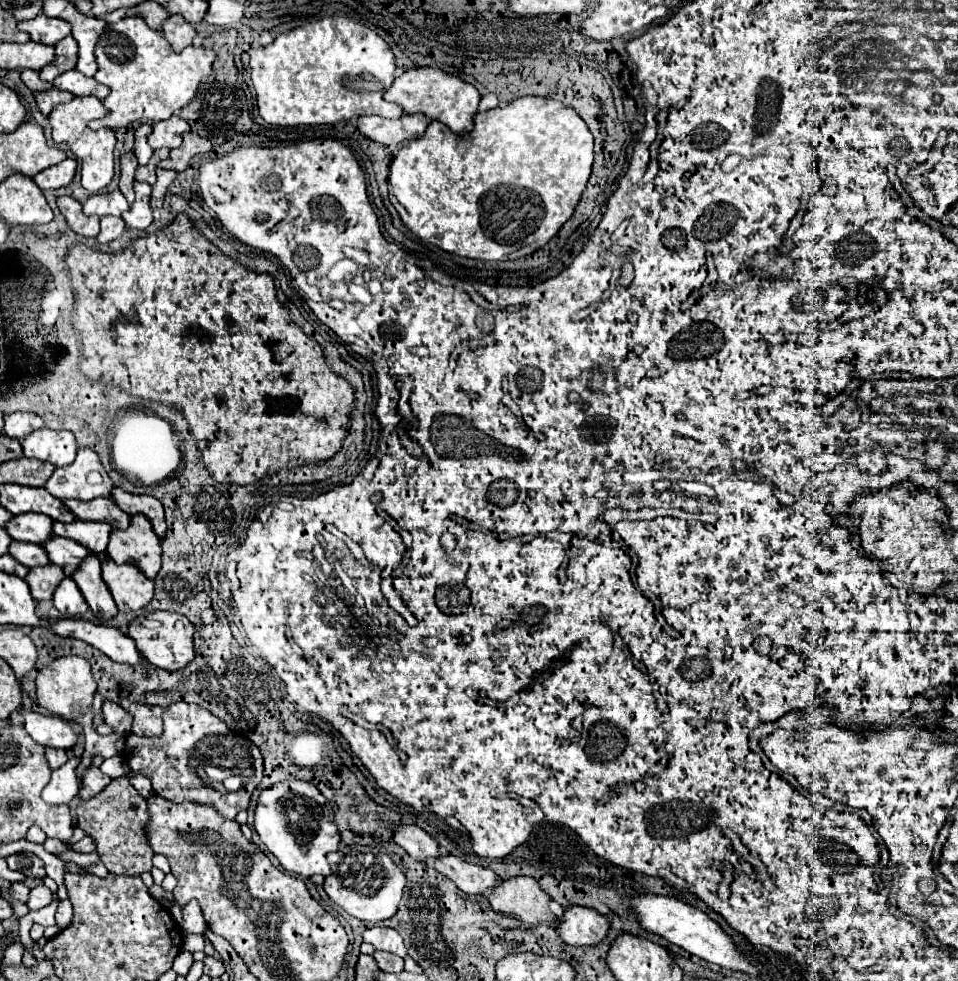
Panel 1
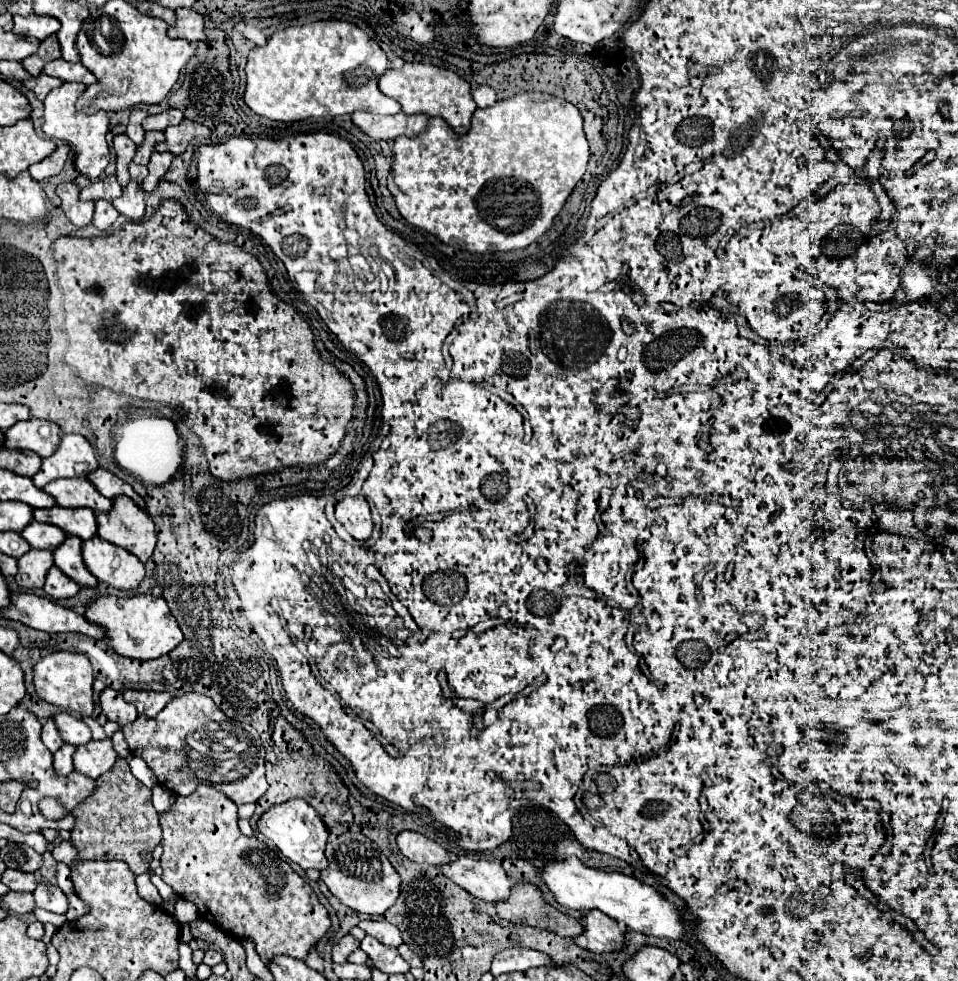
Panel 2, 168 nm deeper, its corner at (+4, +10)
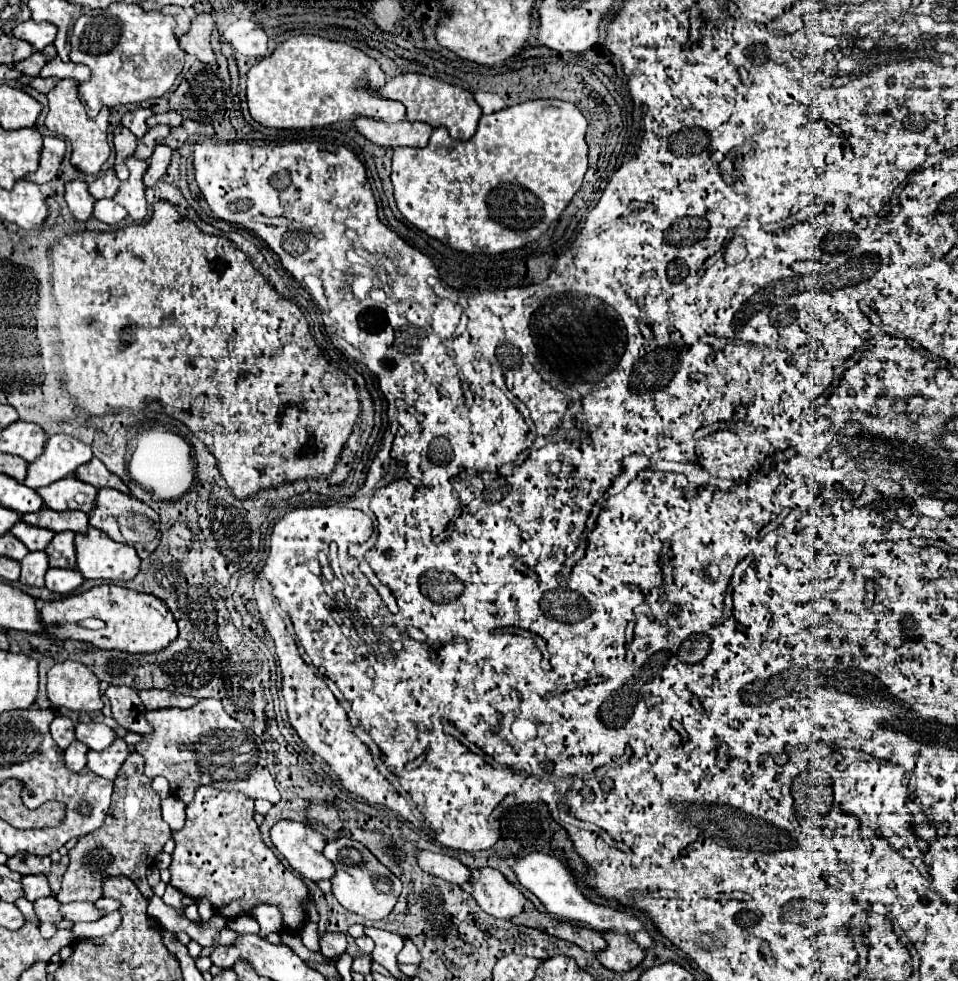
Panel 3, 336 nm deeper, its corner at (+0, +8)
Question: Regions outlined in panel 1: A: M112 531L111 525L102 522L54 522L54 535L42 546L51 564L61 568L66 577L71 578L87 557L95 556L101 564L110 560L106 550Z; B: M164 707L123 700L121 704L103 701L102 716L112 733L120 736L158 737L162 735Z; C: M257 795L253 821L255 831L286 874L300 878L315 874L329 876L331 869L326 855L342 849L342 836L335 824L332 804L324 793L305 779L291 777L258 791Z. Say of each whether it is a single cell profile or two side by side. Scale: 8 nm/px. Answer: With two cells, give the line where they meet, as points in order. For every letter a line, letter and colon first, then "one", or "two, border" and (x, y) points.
A: two, border (54, 534), (71, 538), (95, 552), (105, 552)
B: two, border (120, 704), (132, 718), (130, 729), (132, 733)
C: one

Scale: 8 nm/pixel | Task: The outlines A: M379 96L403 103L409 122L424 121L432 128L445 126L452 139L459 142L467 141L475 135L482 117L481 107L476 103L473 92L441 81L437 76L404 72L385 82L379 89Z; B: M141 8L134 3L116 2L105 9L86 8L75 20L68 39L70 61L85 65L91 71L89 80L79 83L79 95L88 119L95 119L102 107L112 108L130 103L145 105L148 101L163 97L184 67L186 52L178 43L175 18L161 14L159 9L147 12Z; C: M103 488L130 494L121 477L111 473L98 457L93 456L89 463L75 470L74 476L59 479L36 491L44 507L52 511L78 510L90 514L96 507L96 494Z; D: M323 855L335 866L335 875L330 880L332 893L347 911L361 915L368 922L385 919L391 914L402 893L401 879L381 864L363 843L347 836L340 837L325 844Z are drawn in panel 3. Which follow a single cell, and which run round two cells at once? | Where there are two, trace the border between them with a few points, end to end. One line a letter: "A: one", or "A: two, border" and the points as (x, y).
A: one
B: one
C: two, border (74, 477), (90, 484), (97, 490)
D: one

